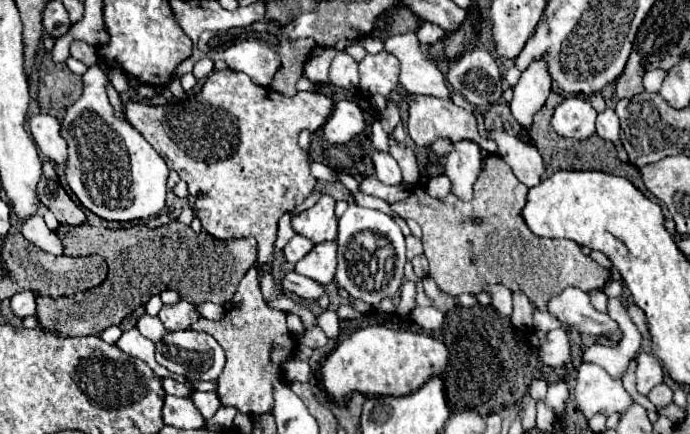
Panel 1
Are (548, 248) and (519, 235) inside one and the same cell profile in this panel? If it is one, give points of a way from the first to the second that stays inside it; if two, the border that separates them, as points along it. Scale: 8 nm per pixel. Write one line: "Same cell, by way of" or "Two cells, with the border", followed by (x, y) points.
Same cell, by way of (528, 252)

